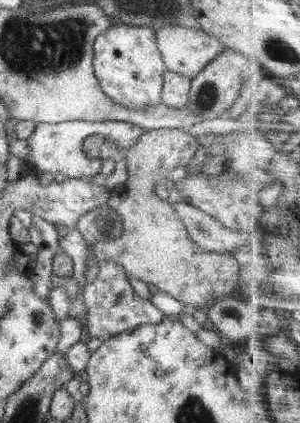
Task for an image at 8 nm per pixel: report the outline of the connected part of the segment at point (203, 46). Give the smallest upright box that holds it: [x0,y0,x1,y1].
[155,24,227,78]

